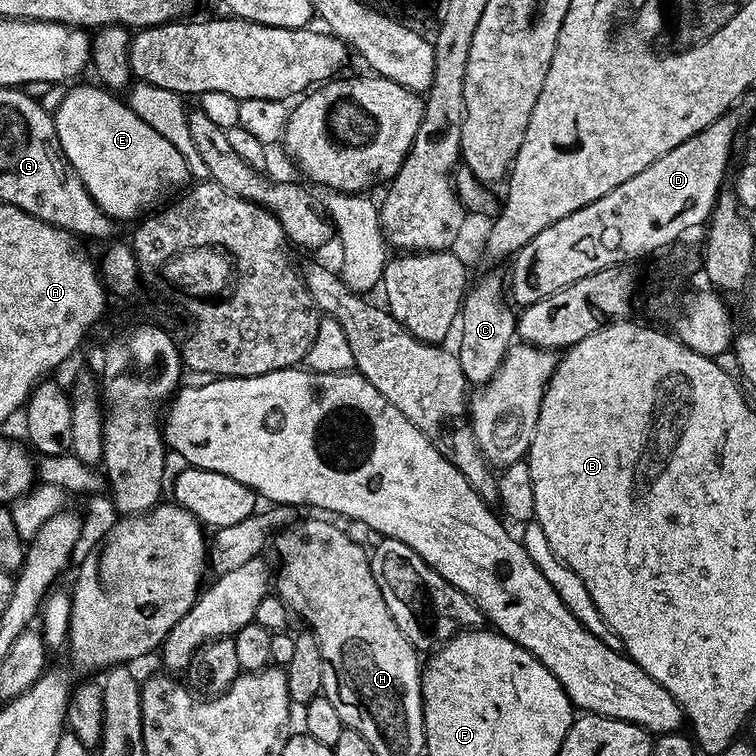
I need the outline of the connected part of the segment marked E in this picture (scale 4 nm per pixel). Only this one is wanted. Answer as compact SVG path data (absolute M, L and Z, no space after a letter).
M95 83L79 84L65 91L54 108L60 152L104 213L116 222L135 221L189 183L186 158L158 130L146 126L119 95Z

